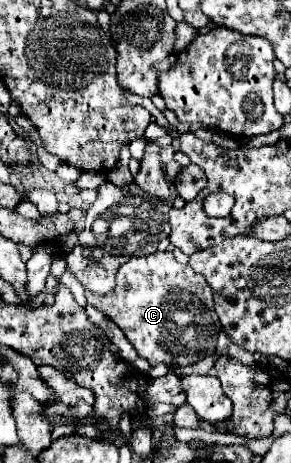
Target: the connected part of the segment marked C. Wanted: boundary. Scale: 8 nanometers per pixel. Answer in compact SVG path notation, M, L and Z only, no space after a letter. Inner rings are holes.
M155 252L149 256L131 258L127 264L123 264L119 268L117 288L111 294L99 296L93 292L85 292L85 296L91 306L101 310L105 316L109 316L125 332L125 336L135 346L135 350L143 358L147 358L151 362L151 366L157 366L161 362L175 364L175 366L189 366L189 364L195 364L197 360L175 360L175 358L181 354L191 354L191 356L197 354L197 358L205 358L215 352L221 324L219 324L219 318L213 310L213 294L209 290L209 284L205 282L205 278L201 278L201 274L191 270L189 264L179 264L171 252ZM165 334L177 334L179 350L175 354L171 354L171 350L163 348L161 342L163 342Z

